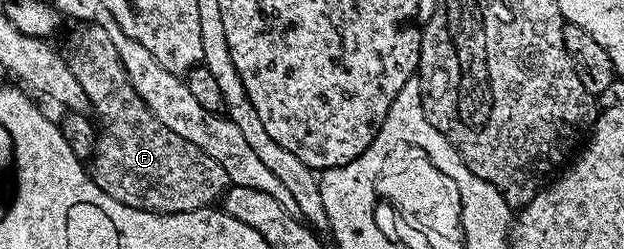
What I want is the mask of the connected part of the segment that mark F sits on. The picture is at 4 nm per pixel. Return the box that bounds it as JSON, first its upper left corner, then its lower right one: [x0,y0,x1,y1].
[62,22,230,214]

